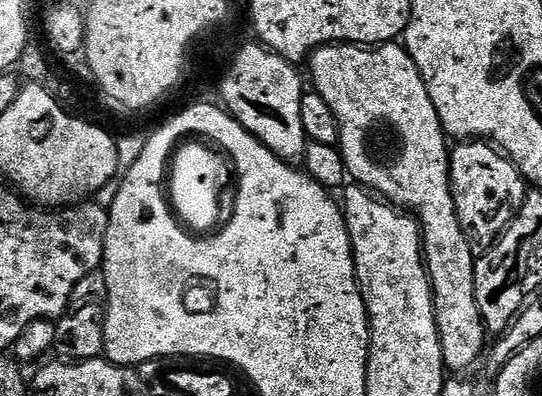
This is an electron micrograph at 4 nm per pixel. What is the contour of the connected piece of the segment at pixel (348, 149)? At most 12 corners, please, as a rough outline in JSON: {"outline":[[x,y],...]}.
{"outline":[[398,43],[308,58],[347,174],[422,227],[443,366],[488,345],[448,138]]}

